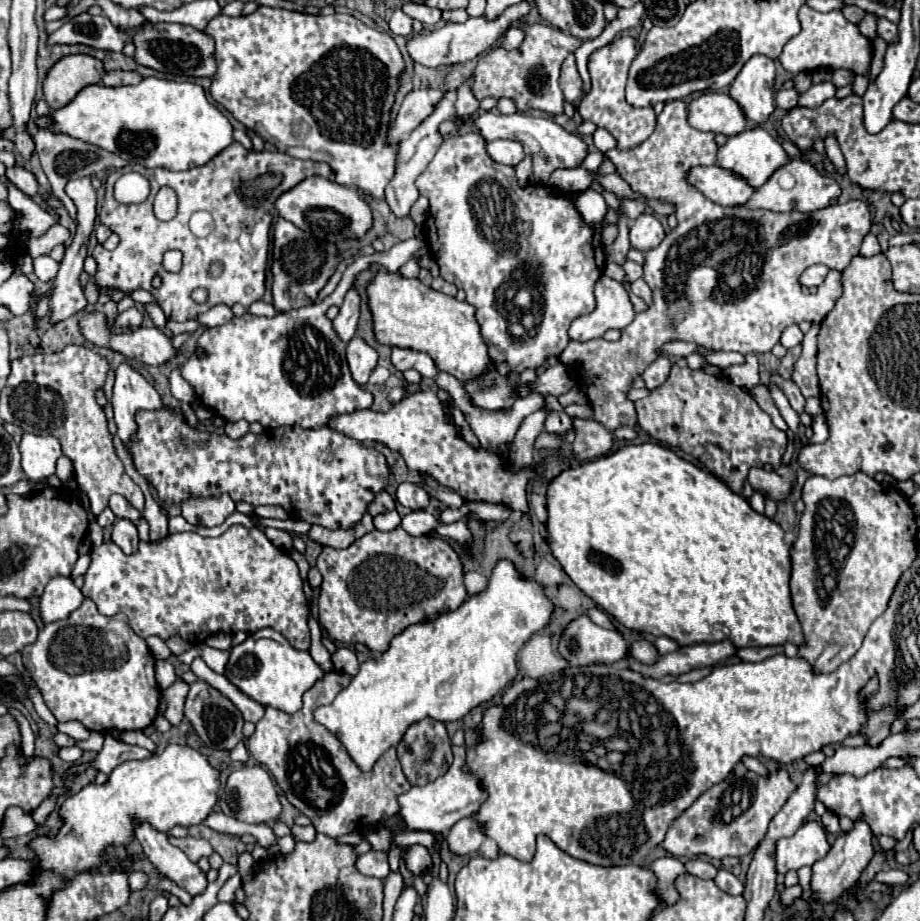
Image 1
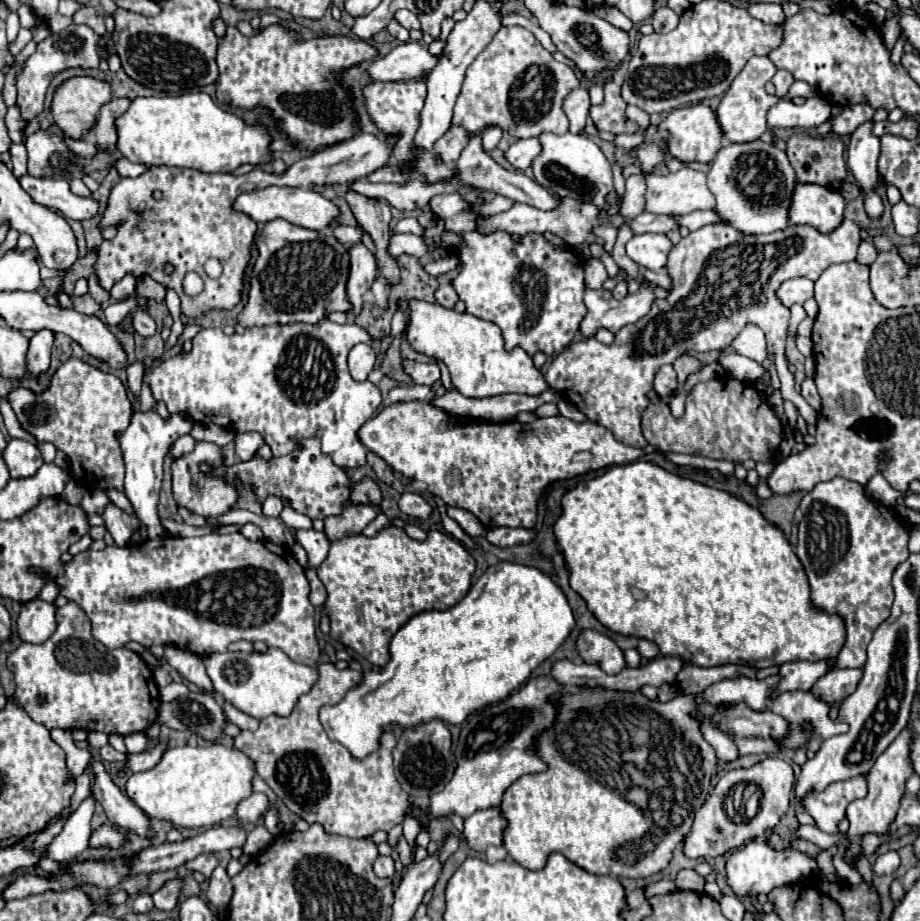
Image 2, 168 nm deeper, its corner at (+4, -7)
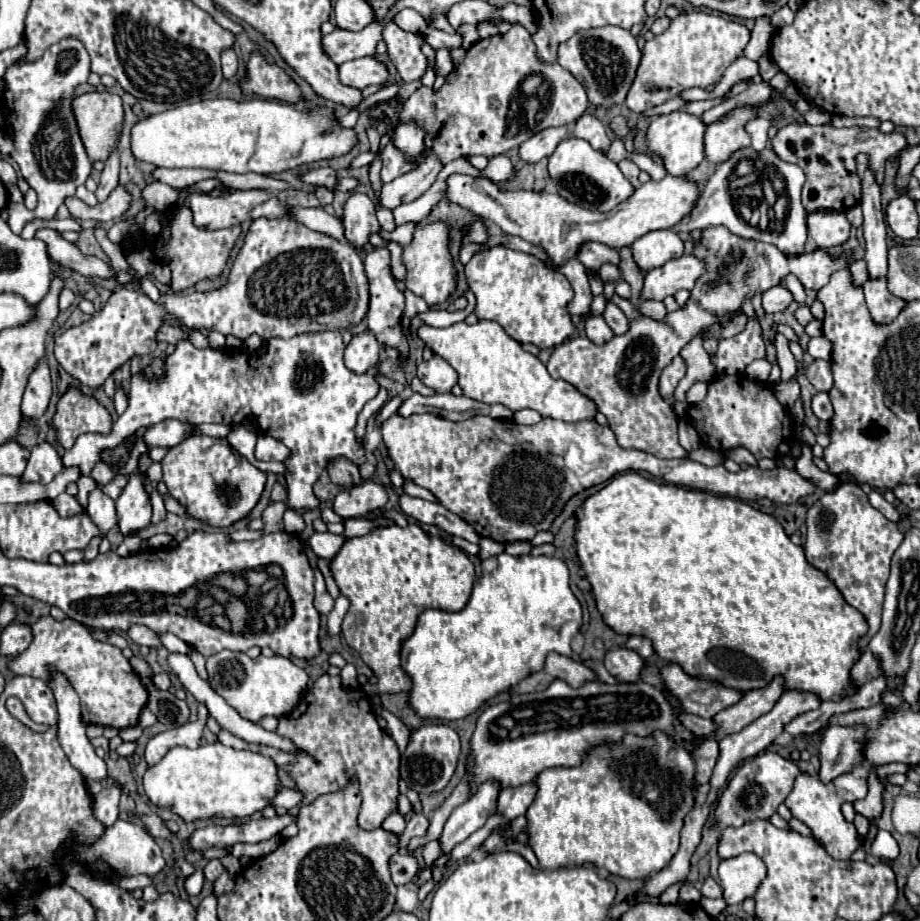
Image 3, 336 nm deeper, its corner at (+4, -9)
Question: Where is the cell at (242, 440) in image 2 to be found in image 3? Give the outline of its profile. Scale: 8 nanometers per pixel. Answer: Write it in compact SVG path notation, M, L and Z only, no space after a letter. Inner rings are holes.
M259 435L255 457L259 461L287 461L291 457L291 449L287 449L283 443L269 435Z

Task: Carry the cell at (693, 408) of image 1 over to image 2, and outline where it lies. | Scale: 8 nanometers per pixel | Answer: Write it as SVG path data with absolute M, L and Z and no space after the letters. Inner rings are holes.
M731 375L697 383L687 397L683 417L673 417L669 403L649 405L641 417L643 437L649 445L665 453L685 453L711 459L731 459L741 463L745 459L771 461L777 453L783 427L767 405L765 397L751 385Z

